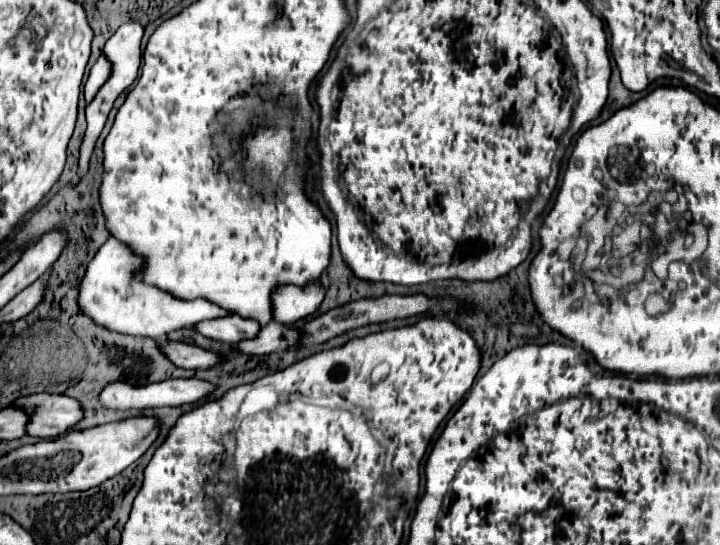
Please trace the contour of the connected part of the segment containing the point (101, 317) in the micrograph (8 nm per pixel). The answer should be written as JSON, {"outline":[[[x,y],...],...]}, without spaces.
{"outline":[[[110,237],[100,247],[96,257],[90,261],[86,275],[80,283],[80,295],[78,295],[80,309],[110,331],[126,335],[148,335],[154,339],[164,339],[170,331],[192,327],[206,319],[218,319],[230,315],[230,311],[224,311],[224,307],[218,307],[208,299],[186,301],[174,297],[164,289],[144,283],[140,277],[142,263],[144,261],[140,255],[136,255],[130,247],[122,245],[118,239]]]}

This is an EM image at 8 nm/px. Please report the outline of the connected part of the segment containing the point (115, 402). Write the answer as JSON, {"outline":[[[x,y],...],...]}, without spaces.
{"outline":[[[166,379],[162,383],[152,383],[146,387],[132,387],[130,383],[118,381],[110,383],[102,393],[100,401],[110,409],[156,409],[156,407],[180,407],[186,403],[196,403],[216,391],[216,385],[202,379]]]}

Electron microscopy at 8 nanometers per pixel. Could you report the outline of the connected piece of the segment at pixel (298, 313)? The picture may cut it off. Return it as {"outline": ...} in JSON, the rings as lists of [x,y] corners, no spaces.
{"outline":[[[320,281],[306,283],[304,287],[280,285],[272,293],[272,319],[278,323],[296,323],[314,315],[324,301],[326,289]]]}

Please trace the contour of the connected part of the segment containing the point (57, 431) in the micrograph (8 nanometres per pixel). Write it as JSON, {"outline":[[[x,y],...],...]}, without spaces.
{"outline":[[[38,393],[18,399],[16,405],[30,411],[28,435],[40,439],[54,439],[84,419],[82,403],[66,395]]]}

